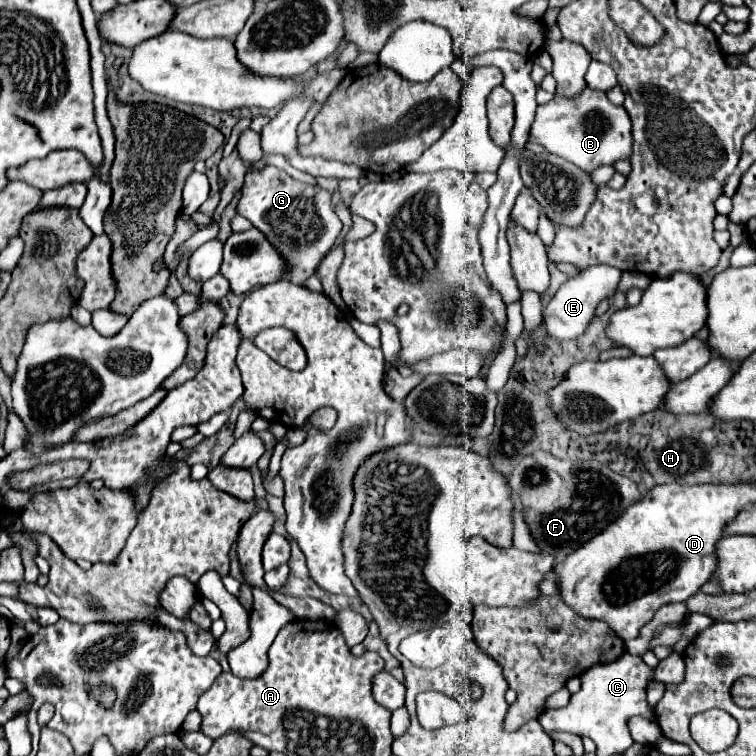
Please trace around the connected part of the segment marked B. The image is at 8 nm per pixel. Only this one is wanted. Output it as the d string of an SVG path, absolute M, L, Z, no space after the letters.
M588 89L574 99L554 97L550 103L536 107L536 119L530 127L528 141L544 145L550 153L564 157L584 171L594 171L600 165L614 165L618 159L628 159L632 153L632 121L624 107L608 101L604 91Z

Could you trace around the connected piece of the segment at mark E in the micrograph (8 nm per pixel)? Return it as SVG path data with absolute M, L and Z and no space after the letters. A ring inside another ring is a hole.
M594 265L594 267L582 269L576 277L570 277L558 289L558 293L552 297L548 307L544 309L546 331L556 339L576 339L576 337L580 337L586 331L588 323L594 319L594 311L596 311L598 303L604 301L604 299L610 299L616 293L616 287L620 283L620 275L622 275L622 271L616 269L616 267Z

